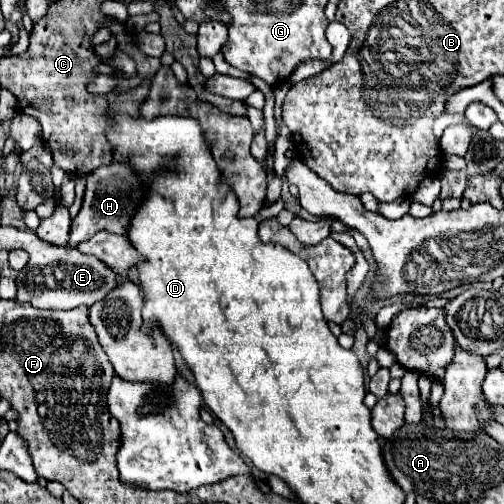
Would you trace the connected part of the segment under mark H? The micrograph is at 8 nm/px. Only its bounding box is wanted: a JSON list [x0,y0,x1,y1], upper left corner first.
[70,163,144,245]

